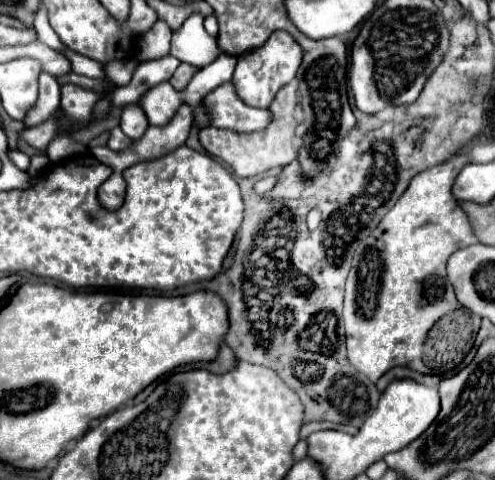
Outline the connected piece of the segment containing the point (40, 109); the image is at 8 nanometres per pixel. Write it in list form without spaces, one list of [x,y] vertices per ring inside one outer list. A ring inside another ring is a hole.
[[[41,73],[39,75],[39,99],[37,99],[37,105],[27,113],[25,125],[27,127],[39,125],[49,115],[53,115],[57,107],[59,107],[59,83],[53,75]]]

